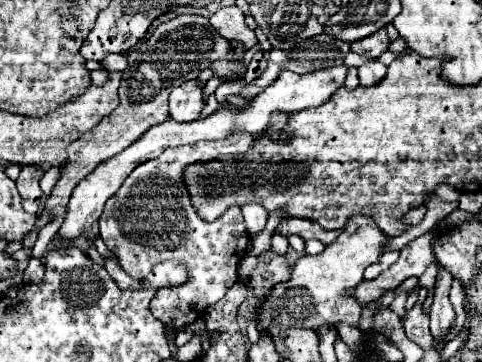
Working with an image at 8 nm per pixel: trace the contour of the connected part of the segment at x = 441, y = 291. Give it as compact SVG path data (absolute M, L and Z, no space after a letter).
M439 269L437 283L435 283L435 293L433 293L435 297L433 297L433 305L431 305L431 313L429 313L431 333L433 333L435 339L445 335L447 329L455 321L455 311L453 311L451 301L449 301L451 283L453 283L453 277L449 275L449 271L447 269Z

